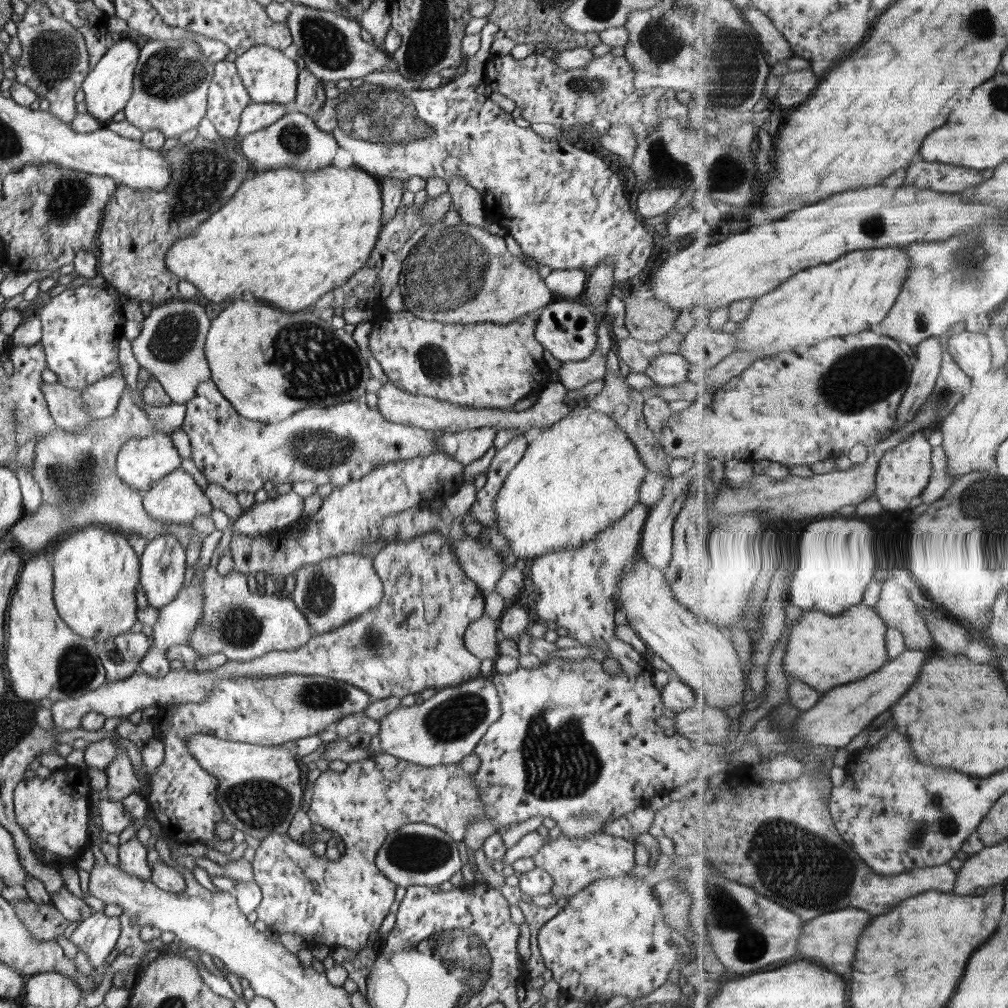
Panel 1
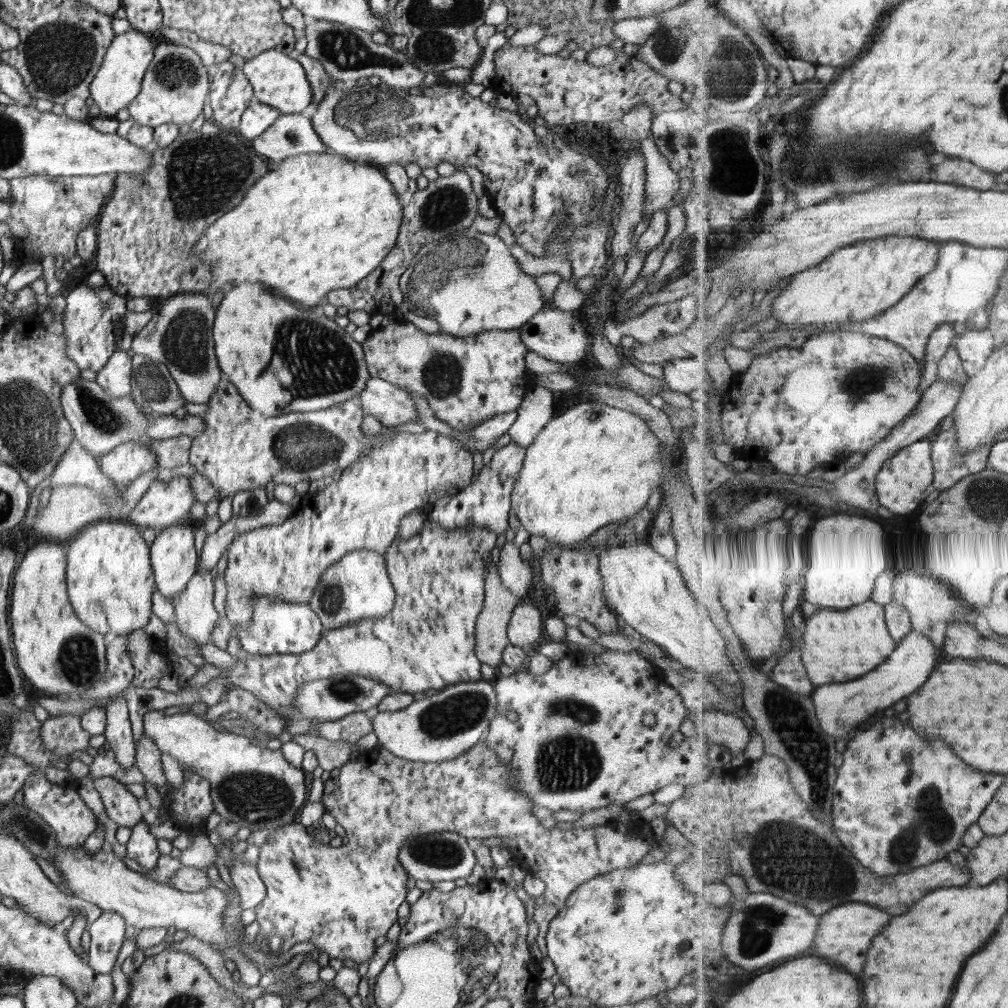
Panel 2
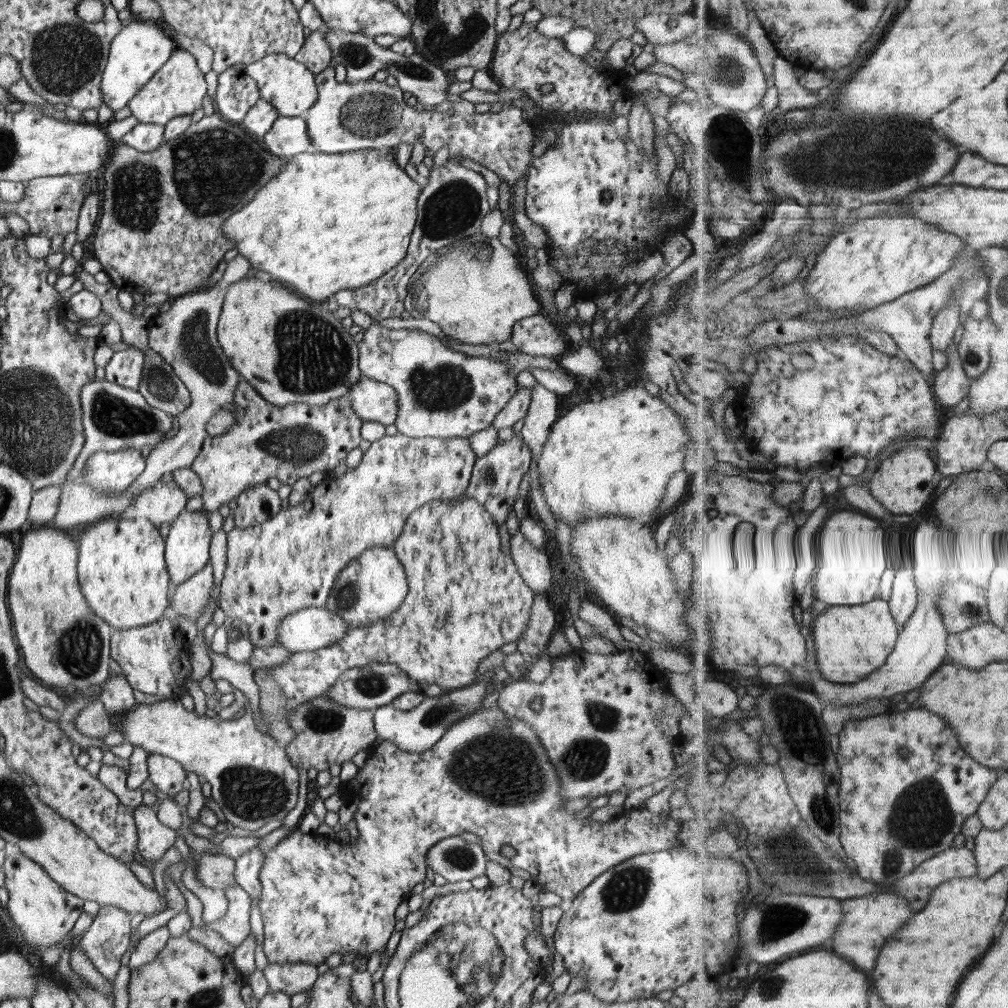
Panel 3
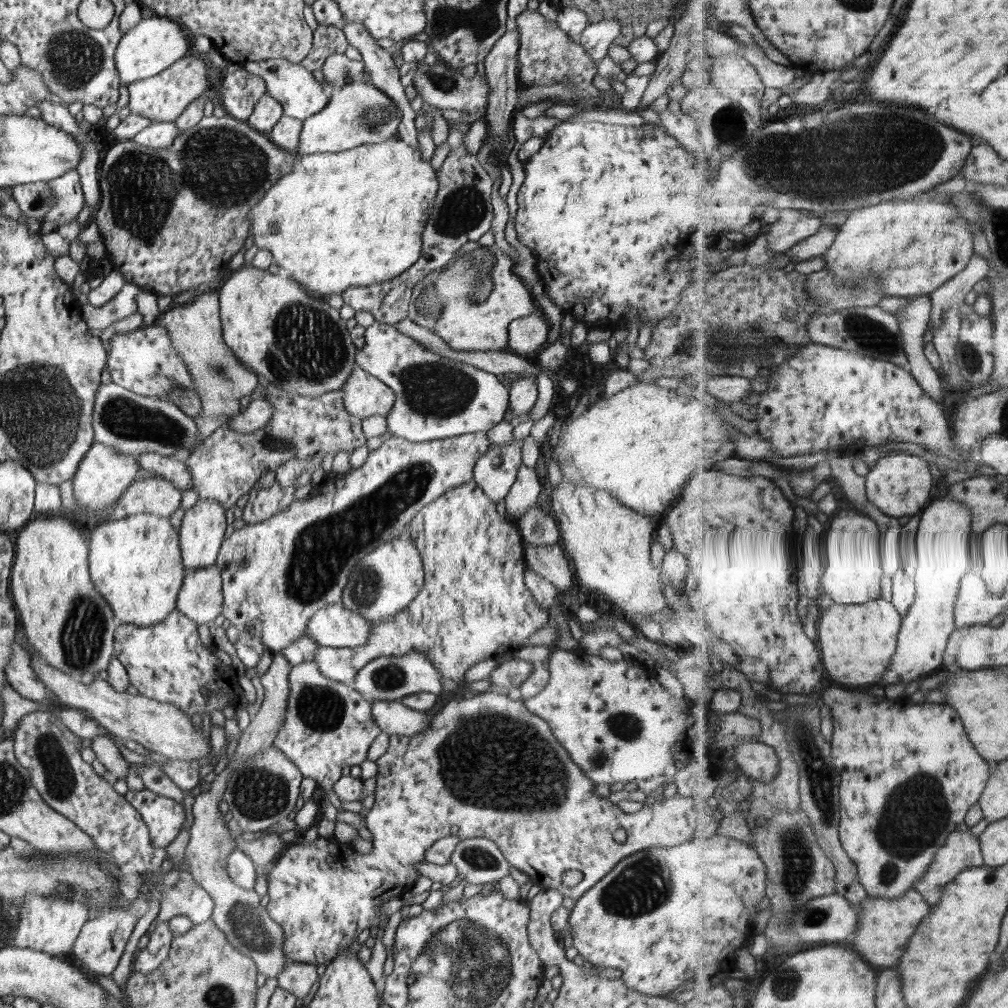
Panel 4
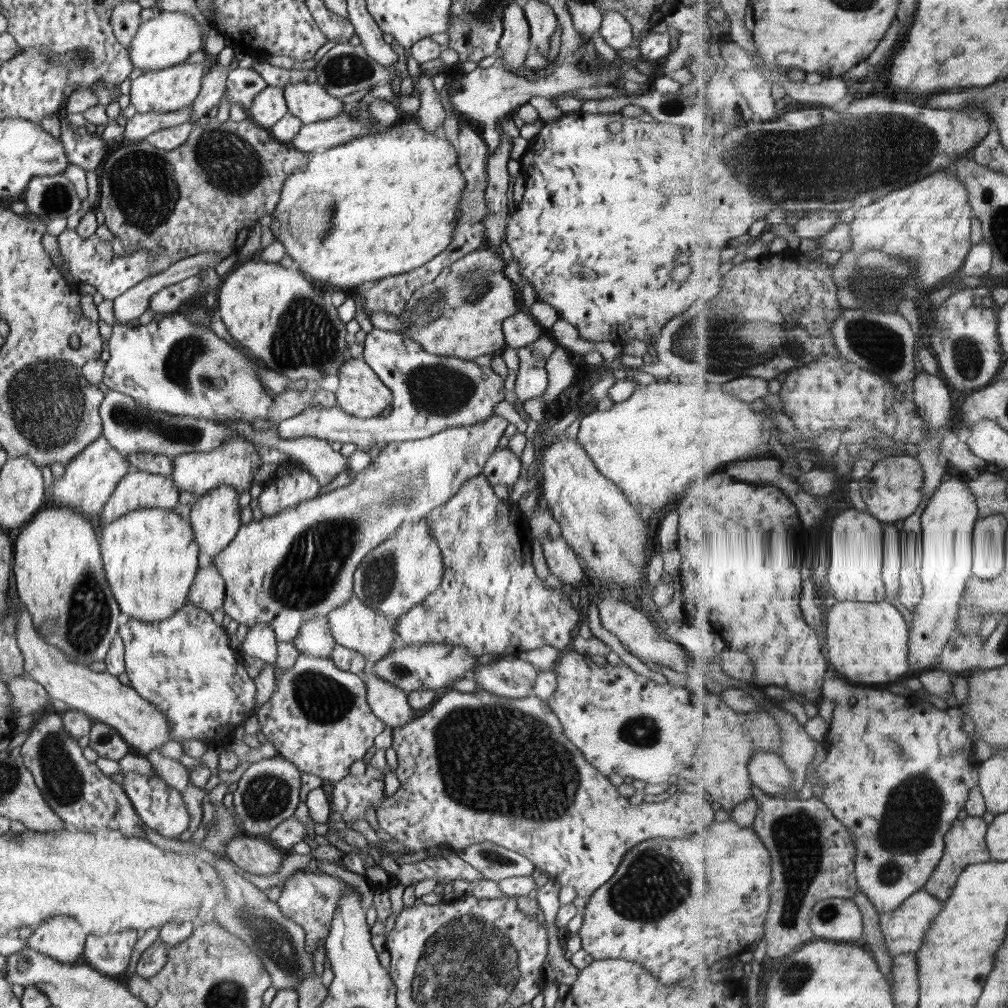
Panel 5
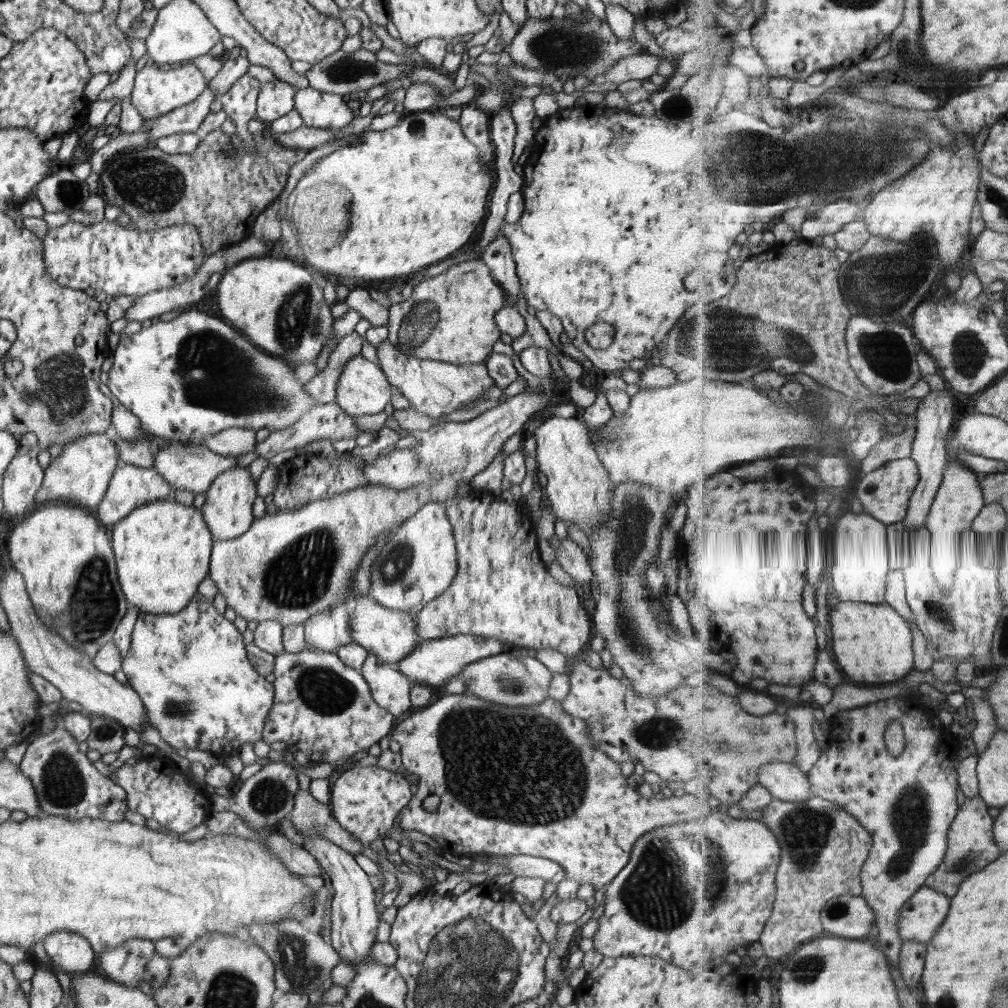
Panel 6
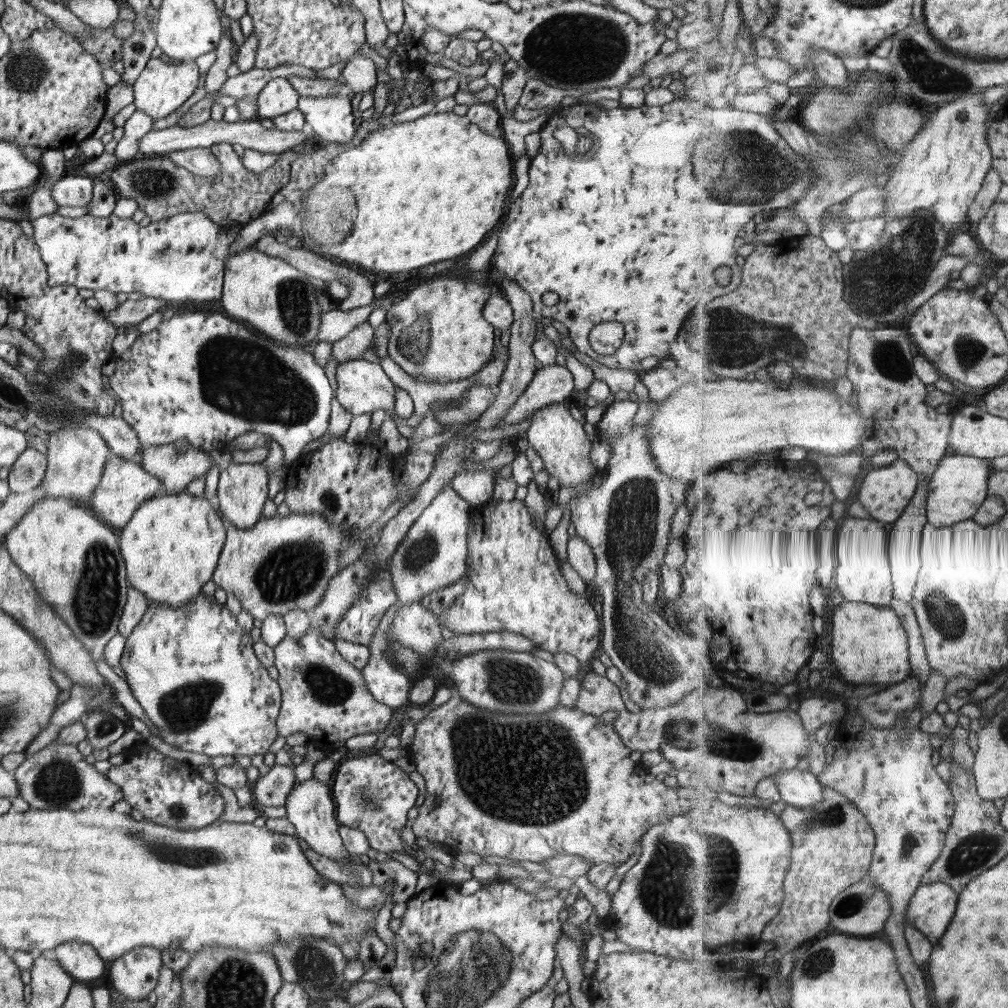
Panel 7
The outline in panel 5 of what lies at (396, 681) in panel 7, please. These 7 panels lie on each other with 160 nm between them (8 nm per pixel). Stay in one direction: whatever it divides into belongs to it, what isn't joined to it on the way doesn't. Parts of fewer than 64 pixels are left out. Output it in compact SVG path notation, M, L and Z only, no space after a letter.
M372 670L359 674L367 686L367 703L382 722L392 728L409 723L414 718L407 693L395 684L381 679Z

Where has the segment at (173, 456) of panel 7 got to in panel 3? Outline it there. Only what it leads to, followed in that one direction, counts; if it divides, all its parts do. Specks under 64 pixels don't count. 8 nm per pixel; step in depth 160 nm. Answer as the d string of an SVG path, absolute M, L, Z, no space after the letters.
M242 380L236 387L233 402L236 403L236 425L230 427L222 436L206 437L198 456L190 466L201 480L203 509L207 512L218 511L222 504L237 499L244 488L266 483L269 478L278 478L280 484L293 485L298 479L310 477L317 470L331 471L339 462L345 460L348 452L358 447L361 441L360 428L363 421L351 407L349 394L319 407L308 403L292 403L277 407L262 398L252 384Z

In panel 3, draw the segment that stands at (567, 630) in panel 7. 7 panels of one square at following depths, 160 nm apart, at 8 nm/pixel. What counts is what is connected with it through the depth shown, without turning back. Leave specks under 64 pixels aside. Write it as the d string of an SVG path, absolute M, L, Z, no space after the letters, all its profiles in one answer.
M466 495L461 501L453 503L446 500L431 500L424 503L420 508L417 508L406 519L402 534L393 542L392 548L398 555L400 564L404 566L407 574L409 591L405 596L404 602L400 605L400 608L391 615L388 615L384 619L380 619L367 627L350 628L344 635L342 640L327 646L326 648L319 648L315 651L304 651L292 654L291 657L278 666L272 666L269 669L269 675L276 679L282 687L282 692L286 695L285 701L287 708L287 721L289 722L289 716L293 713L296 705L302 704L308 699L323 695L334 686L334 683L340 678L340 675L351 668L365 667L367 664L372 663L392 663L397 664L407 675L416 682L428 682L430 684L437 684L443 690L451 690L460 687L466 687L472 685L476 681L476 670L478 664L482 662L482 659L486 658L494 650L498 650L503 644L512 644L522 636L522 633L527 629L531 606L533 605L533 598L535 592L520 578L518 574L517 566L514 564L513 556L511 552L503 552L500 544L502 538L498 531L499 525L494 522L492 515L480 504L474 497Z

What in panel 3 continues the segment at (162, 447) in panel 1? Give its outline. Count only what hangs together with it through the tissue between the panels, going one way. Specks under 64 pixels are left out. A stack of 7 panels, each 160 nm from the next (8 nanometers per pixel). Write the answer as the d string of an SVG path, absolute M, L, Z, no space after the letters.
M124 448L114 452L98 451L85 463L81 482L96 492L111 494L126 490L142 474L146 459L140 449Z

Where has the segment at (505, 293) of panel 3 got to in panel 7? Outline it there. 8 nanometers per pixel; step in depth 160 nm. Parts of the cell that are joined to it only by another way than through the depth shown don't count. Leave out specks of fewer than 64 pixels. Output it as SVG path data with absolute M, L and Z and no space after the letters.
M447 275L444 279L430 281L412 290L398 304L392 304L386 314L386 323L392 328L388 340L388 356L402 367L409 375L421 374L432 383L458 382L486 367L492 360L494 352L494 327L482 315L486 302L491 298L491 281L478 283L468 277Z

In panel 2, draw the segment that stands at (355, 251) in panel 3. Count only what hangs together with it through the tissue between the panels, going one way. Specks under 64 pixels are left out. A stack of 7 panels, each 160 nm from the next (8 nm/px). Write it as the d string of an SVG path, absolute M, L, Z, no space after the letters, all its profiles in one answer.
M334 152L324 153L306 153L301 155L292 155L287 159L278 162L276 168L269 170L252 188L250 192L246 192L244 200L234 207L234 210L227 212L224 216L215 220L202 235L202 238L193 246L193 253L204 258L204 264L210 264L212 268L212 276L216 278L216 282L222 282L222 291L224 297L222 300L234 300L234 298L242 298L242 282L259 283L262 290L270 293L278 298L286 298L288 302L292 302L294 306L304 304L308 308L315 308L324 301L330 292L336 289L348 289L360 283L360 281L372 274L375 268L379 268L379 264L383 262L389 252L396 246L398 240L399 228L403 219L403 206L400 204L400 197L394 190L394 185L386 178L382 168L376 165L356 164L356 161L348 161L346 157L340 156Z

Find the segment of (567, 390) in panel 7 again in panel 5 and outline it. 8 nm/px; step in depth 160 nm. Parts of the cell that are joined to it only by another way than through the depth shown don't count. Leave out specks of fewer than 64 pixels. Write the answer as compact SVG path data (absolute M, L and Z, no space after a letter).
M494 414L486 422L446 428L425 439L392 440L374 462L356 473L348 486L299 502L278 515L241 525L231 542L215 556L215 568L225 582L225 614L239 625L270 623L278 643L293 642L307 620L324 617L353 597L354 573L371 550L390 538L402 523L422 520L433 508L448 502L468 479L482 474L508 424L506 418Z

